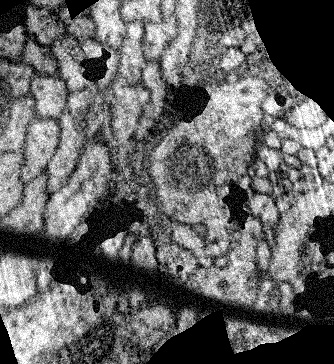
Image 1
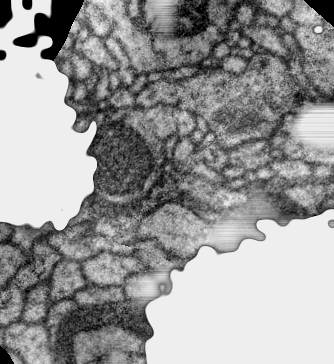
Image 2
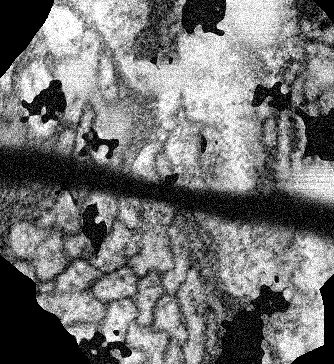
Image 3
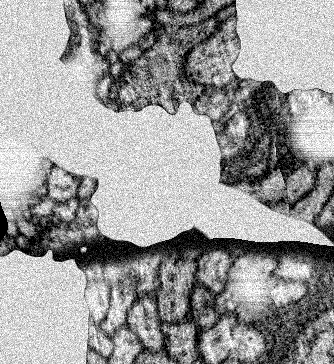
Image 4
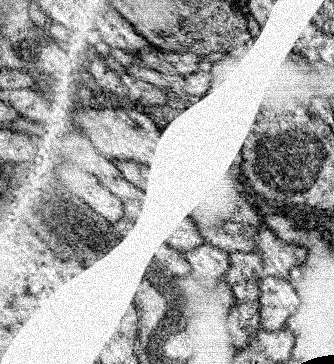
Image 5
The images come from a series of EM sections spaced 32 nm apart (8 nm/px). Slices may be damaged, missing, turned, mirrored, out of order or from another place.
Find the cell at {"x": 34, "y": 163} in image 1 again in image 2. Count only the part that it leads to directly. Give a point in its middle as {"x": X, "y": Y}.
{"x": 106, "y": 269}

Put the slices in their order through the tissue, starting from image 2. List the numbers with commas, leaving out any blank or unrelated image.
2, 5, 1, 3, 4

